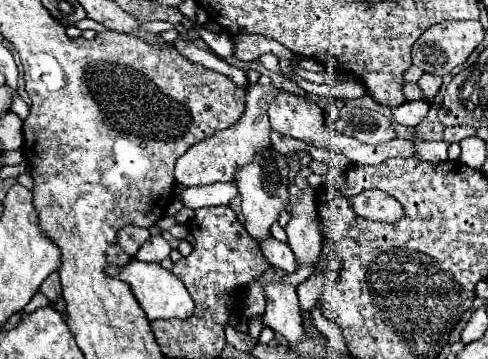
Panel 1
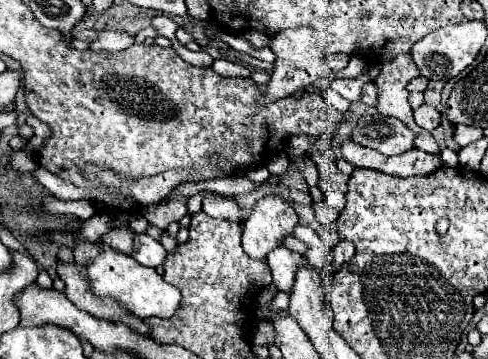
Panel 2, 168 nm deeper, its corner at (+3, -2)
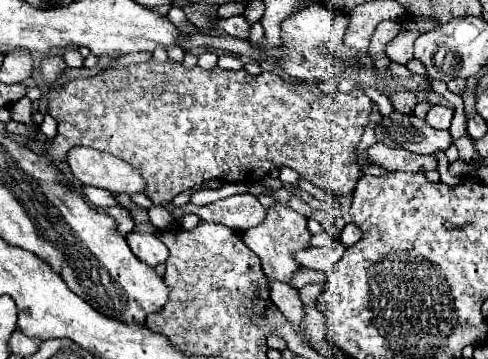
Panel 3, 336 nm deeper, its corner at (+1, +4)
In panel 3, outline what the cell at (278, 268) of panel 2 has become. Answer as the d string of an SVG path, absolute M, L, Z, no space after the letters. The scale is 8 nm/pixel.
M333 246L333 248L307 248L295 254L295 260L303 266L303 268L311 268L311 270L321 270L321 272L331 272L331 268L339 262L339 258L343 256L343 246Z

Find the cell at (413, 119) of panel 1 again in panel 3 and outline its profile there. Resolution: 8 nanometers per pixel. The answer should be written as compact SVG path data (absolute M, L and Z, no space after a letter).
M431 106L429 114L427 114L427 124L437 128L437 130L449 130L449 124L451 124L451 118L453 118L453 110L447 108L447 106Z

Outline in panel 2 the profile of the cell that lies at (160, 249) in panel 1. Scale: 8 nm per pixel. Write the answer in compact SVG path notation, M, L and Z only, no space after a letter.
M137 234L135 236L135 246L133 246L133 254L131 254L141 266L159 266L163 264L167 252L161 246L161 242L153 240L149 234Z

